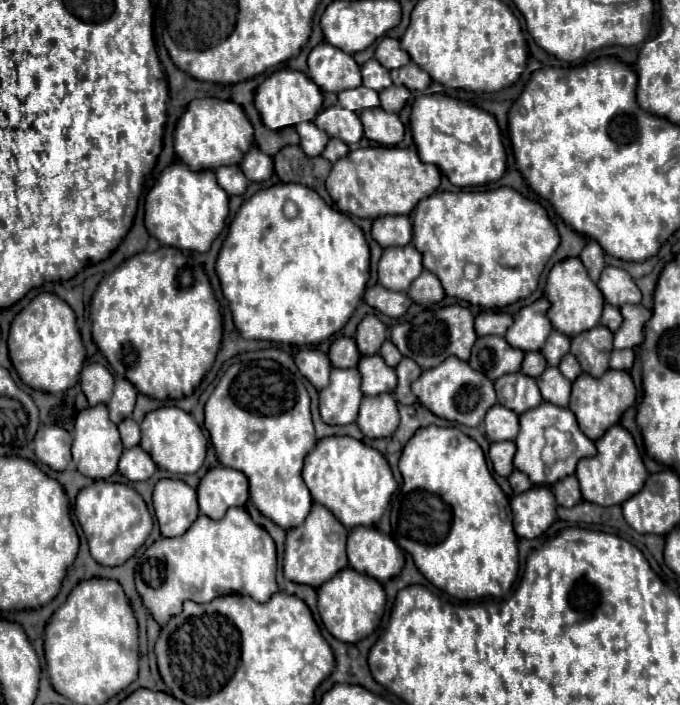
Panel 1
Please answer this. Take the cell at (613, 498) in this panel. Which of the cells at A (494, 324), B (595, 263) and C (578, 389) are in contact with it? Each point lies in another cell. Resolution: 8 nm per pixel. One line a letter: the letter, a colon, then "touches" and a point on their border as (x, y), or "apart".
A: apart
B: apart
C: touches (605, 430)

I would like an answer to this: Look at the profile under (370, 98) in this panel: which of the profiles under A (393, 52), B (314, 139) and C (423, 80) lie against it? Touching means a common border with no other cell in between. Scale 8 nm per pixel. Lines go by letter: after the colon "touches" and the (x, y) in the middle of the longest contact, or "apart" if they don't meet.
A: apart
B: apart
C: apart

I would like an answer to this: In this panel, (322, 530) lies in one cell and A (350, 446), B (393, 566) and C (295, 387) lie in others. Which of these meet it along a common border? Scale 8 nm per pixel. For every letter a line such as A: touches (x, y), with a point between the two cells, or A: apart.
A: touches (332, 513)
B: touches (346, 549)
C: touches (304, 518)

